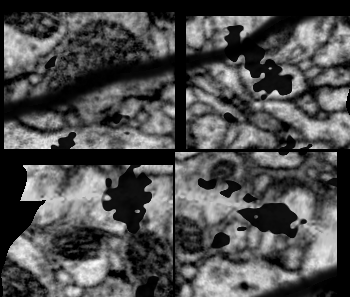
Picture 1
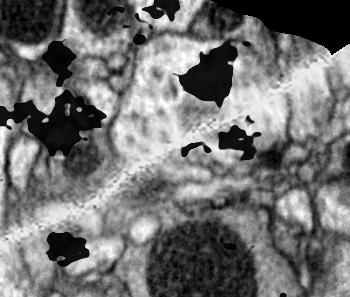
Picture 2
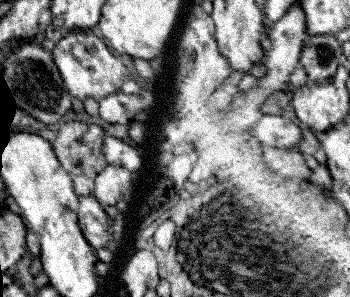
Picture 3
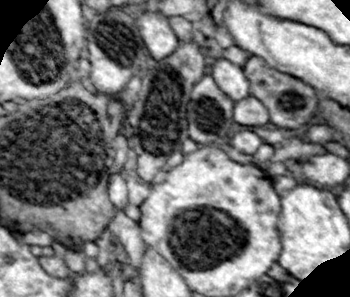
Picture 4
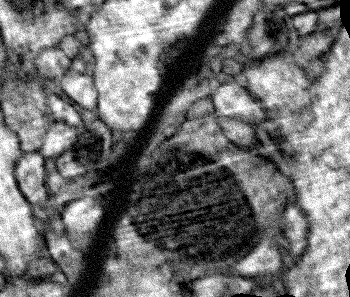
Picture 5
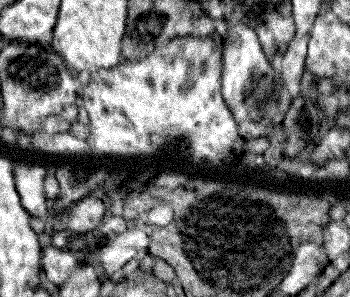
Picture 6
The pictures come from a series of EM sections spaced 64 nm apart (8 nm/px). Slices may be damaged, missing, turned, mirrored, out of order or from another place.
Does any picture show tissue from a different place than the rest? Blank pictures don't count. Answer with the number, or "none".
none

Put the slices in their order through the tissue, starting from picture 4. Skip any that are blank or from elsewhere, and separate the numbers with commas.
4, 1, 3, 5, 2, 6

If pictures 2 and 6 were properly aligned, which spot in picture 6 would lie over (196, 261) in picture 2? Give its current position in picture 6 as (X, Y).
(219, 228)

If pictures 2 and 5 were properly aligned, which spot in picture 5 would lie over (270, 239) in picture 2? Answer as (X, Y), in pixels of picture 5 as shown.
(231, 143)

